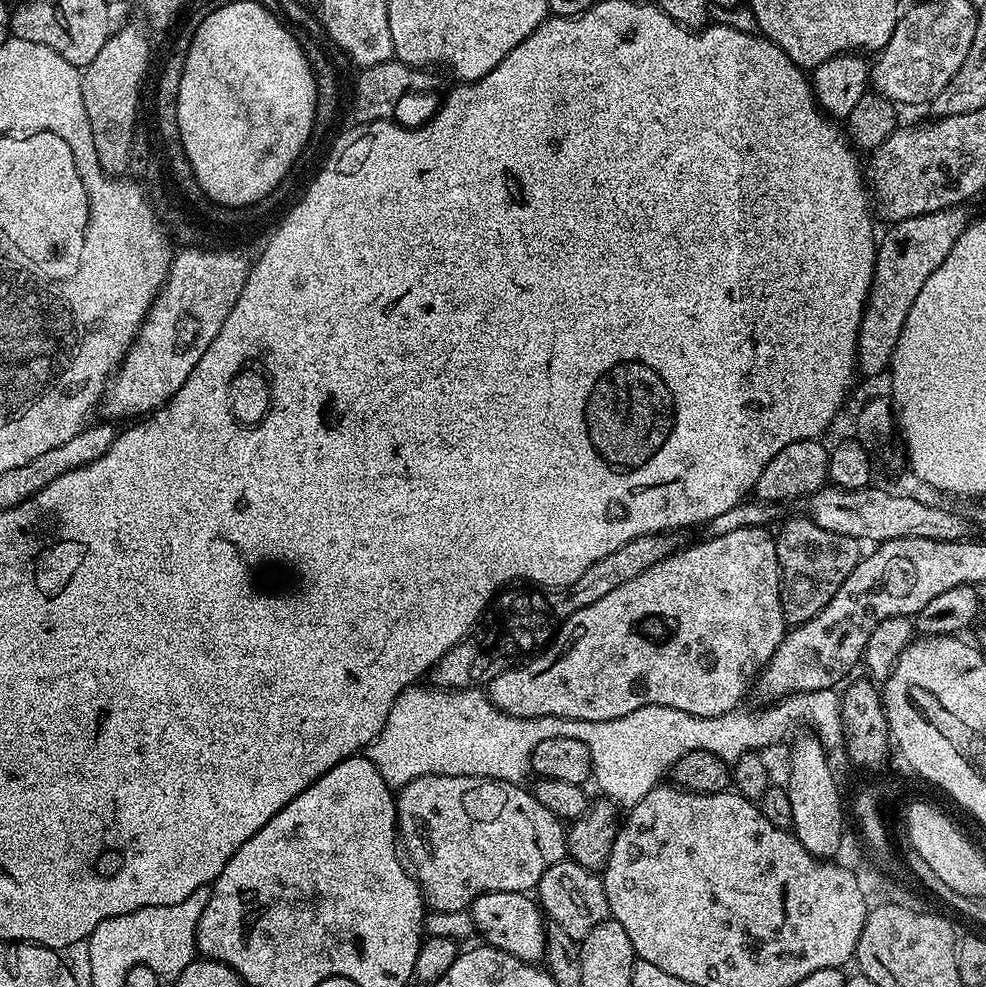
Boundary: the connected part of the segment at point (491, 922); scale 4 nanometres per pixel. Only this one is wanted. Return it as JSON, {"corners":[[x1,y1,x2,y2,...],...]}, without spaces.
{"corners":[[483,892,470,905,472,920,476,923,476,932,484,935,483,943,490,948,508,952,514,958,527,964,536,964,546,956,546,917,537,901,523,892]]}

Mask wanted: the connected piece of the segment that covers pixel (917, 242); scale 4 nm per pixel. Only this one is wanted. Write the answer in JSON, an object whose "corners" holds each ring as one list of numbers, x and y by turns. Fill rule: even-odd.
{"corners":[[964,206,943,208,930,214,898,220,885,236,879,237,872,285,868,301,864,303,856,339,856,363,861,373,876,376,891,365,898,338,910,314,910,306,914,306,914,298,918,298,918,290,926,286,926,278,930,278,930,274,942,264,954,242,958,242,961,234,968,229,970,217,966,209]]}

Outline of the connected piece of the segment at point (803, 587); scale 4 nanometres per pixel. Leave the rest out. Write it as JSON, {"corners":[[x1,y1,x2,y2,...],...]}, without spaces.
{"corners":[[804,514,786,521,780,533,775,533,774,543,774,564,780,570,780,605,785,621,792,626,815,618,830,598,838,594,842,582,846,582,856,563,862,559,860,540,822,529]]}

